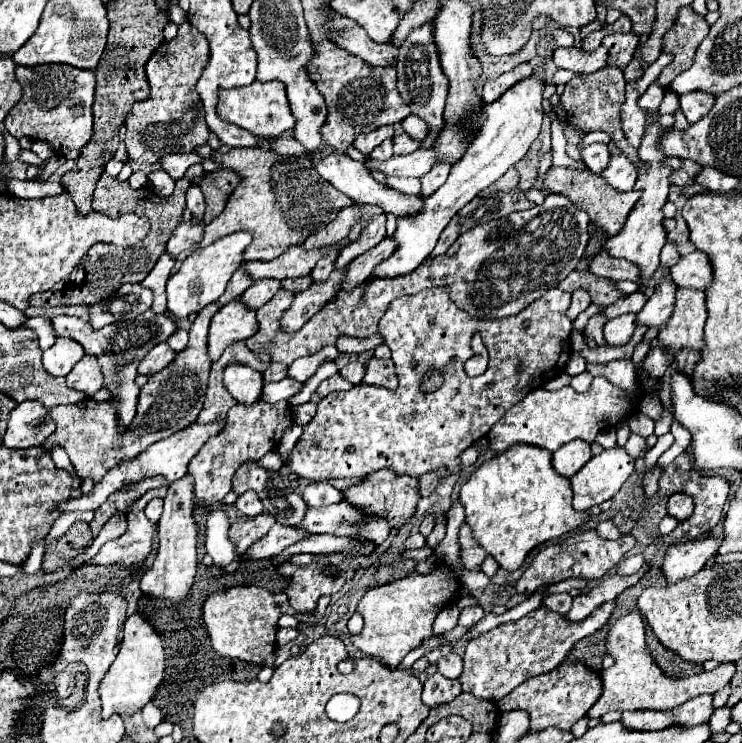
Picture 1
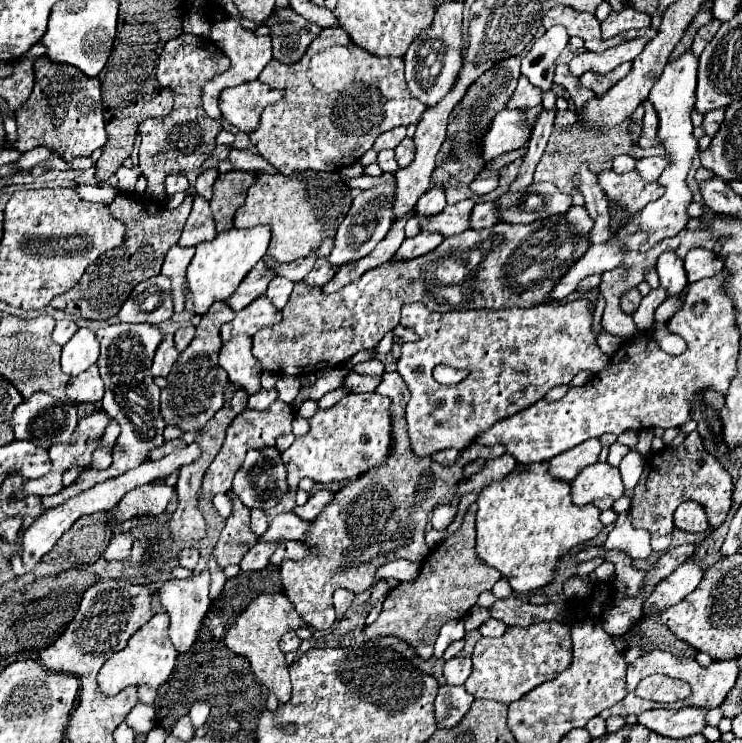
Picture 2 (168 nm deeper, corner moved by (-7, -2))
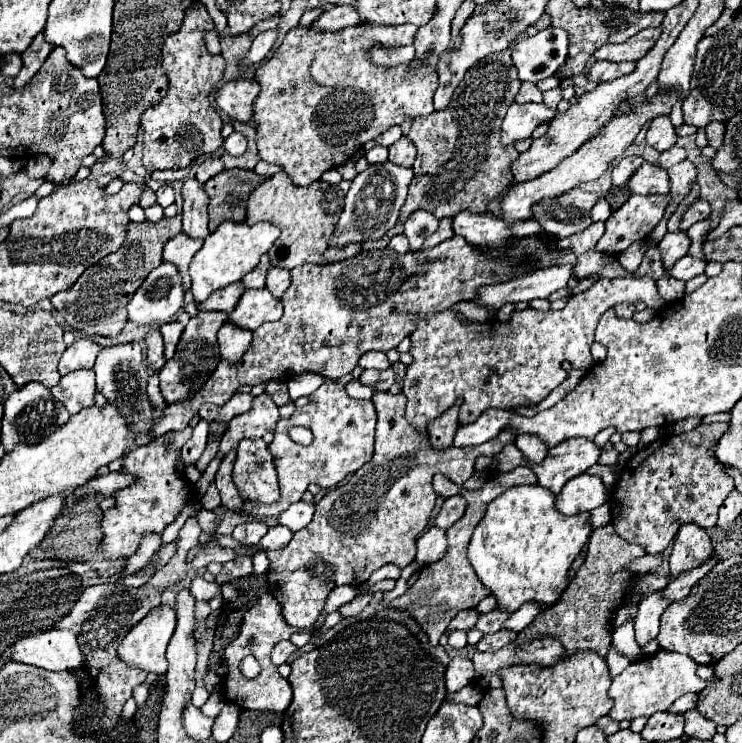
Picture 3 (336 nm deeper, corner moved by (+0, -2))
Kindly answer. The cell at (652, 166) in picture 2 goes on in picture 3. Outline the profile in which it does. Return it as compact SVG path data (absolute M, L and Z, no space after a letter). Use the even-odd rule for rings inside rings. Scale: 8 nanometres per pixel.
M674 145L674 147L670 147L670 149L660 153L660 159L656 161L656 165L662 167L662 169L670 169L672 165L676 165L676 163L680 163L684 159L686 159L686 151L682 147Z

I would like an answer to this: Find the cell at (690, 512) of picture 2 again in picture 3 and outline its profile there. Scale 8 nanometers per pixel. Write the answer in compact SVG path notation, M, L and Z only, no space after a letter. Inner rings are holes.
M694 523L682 525L682 529L678 529L676 533L672 555L668 559L672 577L678 577L680 573L704 563L712 553L712 543L702 527Z

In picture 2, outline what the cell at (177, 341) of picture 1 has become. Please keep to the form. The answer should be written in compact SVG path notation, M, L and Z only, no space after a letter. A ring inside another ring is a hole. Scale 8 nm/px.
M189 325L189 327L179 327L177 333L175 333L175 349L177 349L177 351L183 351L183 349L191 343L193 335L195 335L195 327L193 327L193 325Z

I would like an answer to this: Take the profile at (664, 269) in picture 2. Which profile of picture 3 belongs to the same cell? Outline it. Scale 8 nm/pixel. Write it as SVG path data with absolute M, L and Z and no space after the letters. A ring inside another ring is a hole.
M674 231L674 233L664 235L664 239L658 243L658 249L662 253L662 265L666 273L680 257L688 253L688 247L690 247L690 239L686 231Z

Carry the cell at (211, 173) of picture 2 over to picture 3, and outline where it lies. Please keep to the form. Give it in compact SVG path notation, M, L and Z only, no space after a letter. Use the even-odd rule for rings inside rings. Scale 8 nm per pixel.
M206 159L206 161L202 161L200 165L198 165L198 169L196 169L196 181L200 183L200 185L204 185L208 179L212 179L214 175L218 175L220 171L224 169L224 165L222 165L222 161L220 159Z

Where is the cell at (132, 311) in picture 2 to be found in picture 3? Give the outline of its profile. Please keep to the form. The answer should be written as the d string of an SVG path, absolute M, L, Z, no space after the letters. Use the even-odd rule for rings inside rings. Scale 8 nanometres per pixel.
M162 263L136 289L128 303L128 321L136 325L164 323L182 307L182 285L174 265Z

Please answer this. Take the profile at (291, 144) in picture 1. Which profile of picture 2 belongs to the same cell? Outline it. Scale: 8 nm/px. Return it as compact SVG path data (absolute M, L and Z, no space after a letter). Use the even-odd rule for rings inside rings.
M339 27L323 29L297 63L283 65L271 59L259 79L271 89L281 89L285 95L263 109L259 127L249 133L249 139L259 149L259 155L283 175L307 169L339 171L349 167L373 147L381 133L399 125L417 125L427 111L427 105L415 99L405 85L403 59L373 57L353 45Z

